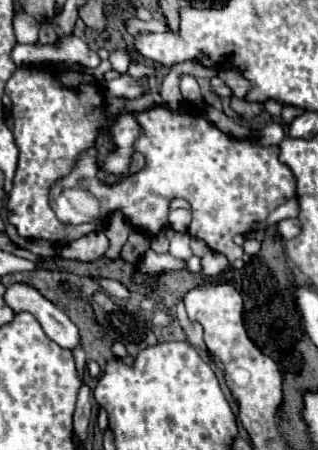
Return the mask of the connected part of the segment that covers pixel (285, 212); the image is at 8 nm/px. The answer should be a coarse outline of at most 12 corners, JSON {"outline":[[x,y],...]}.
{"outline":[[289,199],[277,207],[263,227],[279,223],[281,219],[297,217],[299,203],[297,199]]}

